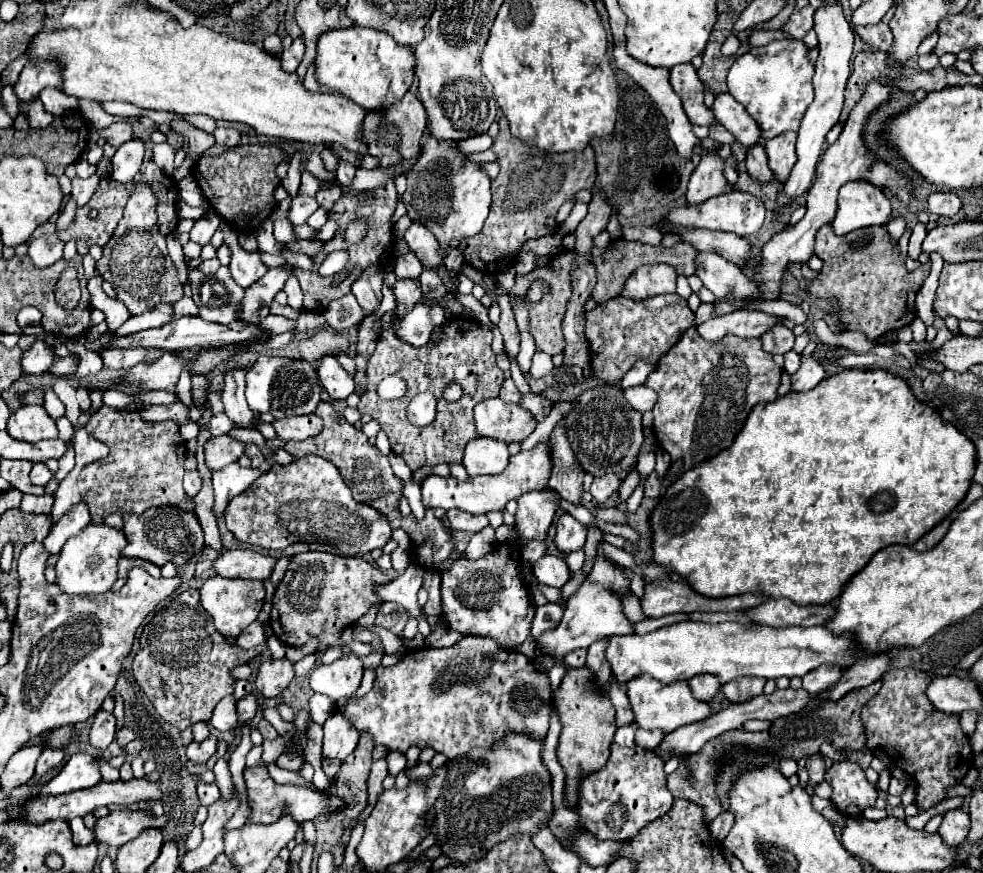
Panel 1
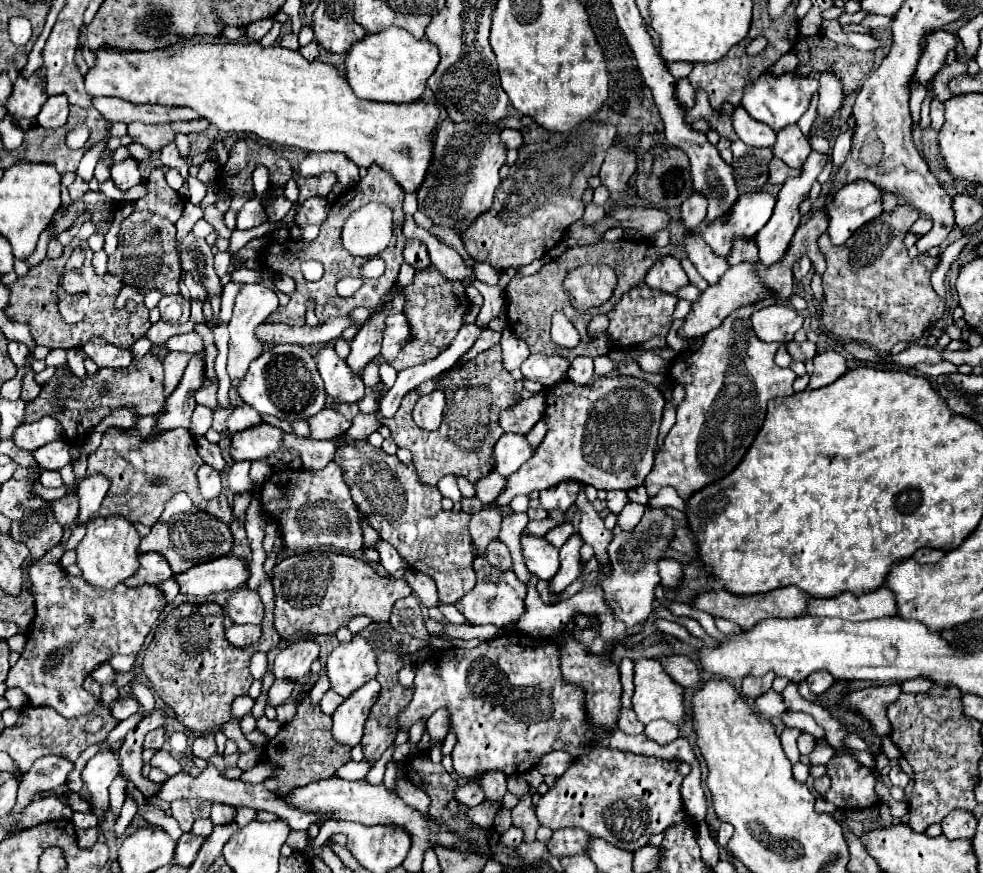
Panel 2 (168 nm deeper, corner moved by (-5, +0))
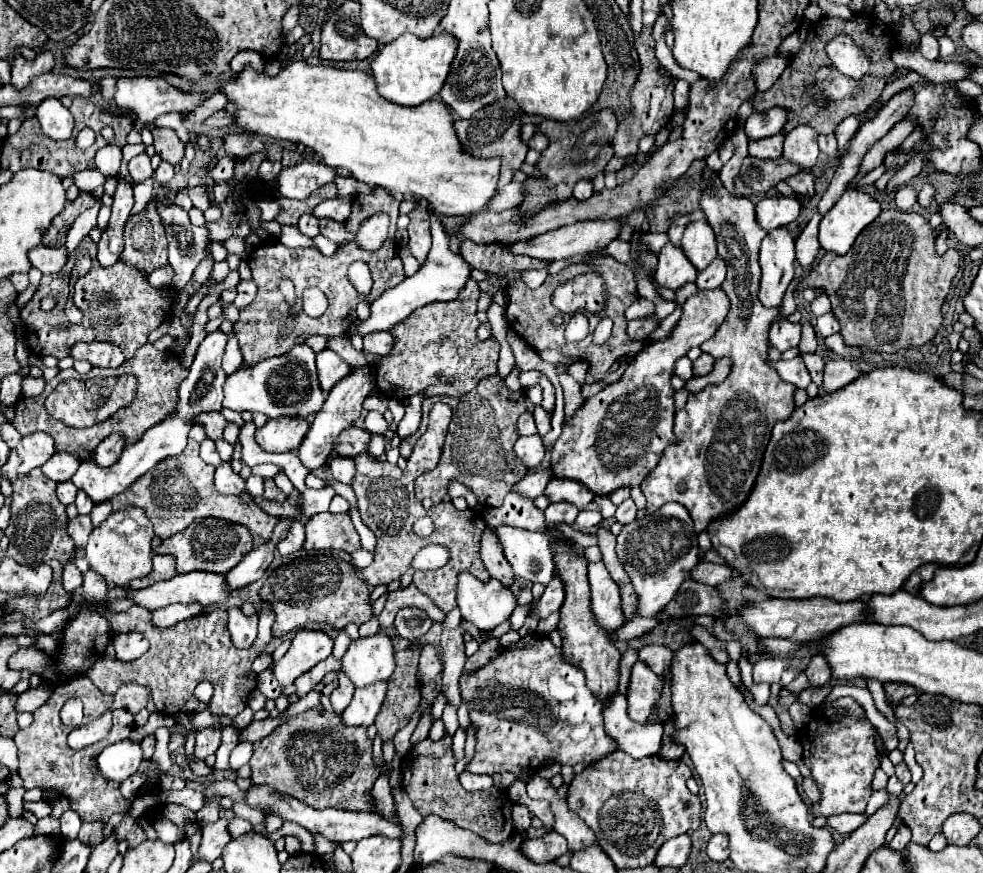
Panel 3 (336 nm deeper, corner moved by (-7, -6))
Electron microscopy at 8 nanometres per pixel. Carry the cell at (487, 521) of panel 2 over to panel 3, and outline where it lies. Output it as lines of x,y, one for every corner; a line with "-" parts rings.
486,529
486,533
482,535
480,557
482,557
490,577
502,581
506,587
512,587
512,583
514,583
512,567
510,567
510,563
506,563
506,557
502,555
502,547
498,547
498,541
494,539
492,529

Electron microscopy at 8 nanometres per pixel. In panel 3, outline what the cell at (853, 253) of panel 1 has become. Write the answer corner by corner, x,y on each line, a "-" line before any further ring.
884,209
870,227
866,227
846,255
826,253
808,273
808,285
826,289
832,301
832,313
840,321
840,335
848,347
864,347
876,353
898,353
912,347
928,345
942,325
942,305
950,291
952,279
960,268
960,256
954,249
936,255
934,243
940,233
934,231
920,213

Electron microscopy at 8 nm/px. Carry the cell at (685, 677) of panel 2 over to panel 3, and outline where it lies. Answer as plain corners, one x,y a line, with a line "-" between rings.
646,645
638,651
638,655
640,655
640,661
646,663
658,675
668,673
672,657
674,657
674,653
664,645

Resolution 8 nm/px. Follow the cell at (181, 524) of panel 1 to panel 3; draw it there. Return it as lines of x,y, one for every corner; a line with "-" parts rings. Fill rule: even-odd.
196,519
186,531
162,541
162,545
154,549
154,553
174,555
178,573
184,573
184,571
228,573
242,561
242,557
250,549
252,549
252,535
244,525
224,521
224,519
-
186,567
194,567
194,569
186,569

